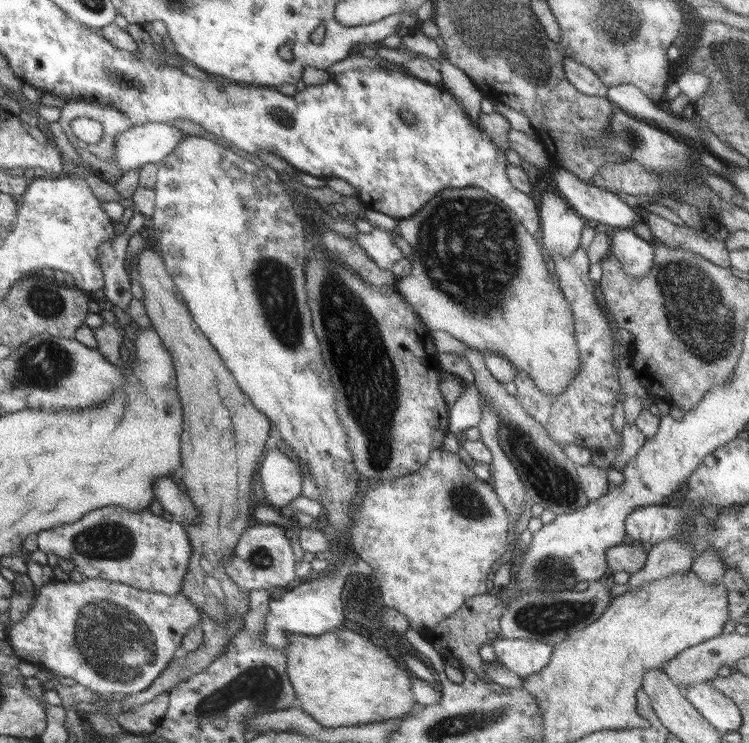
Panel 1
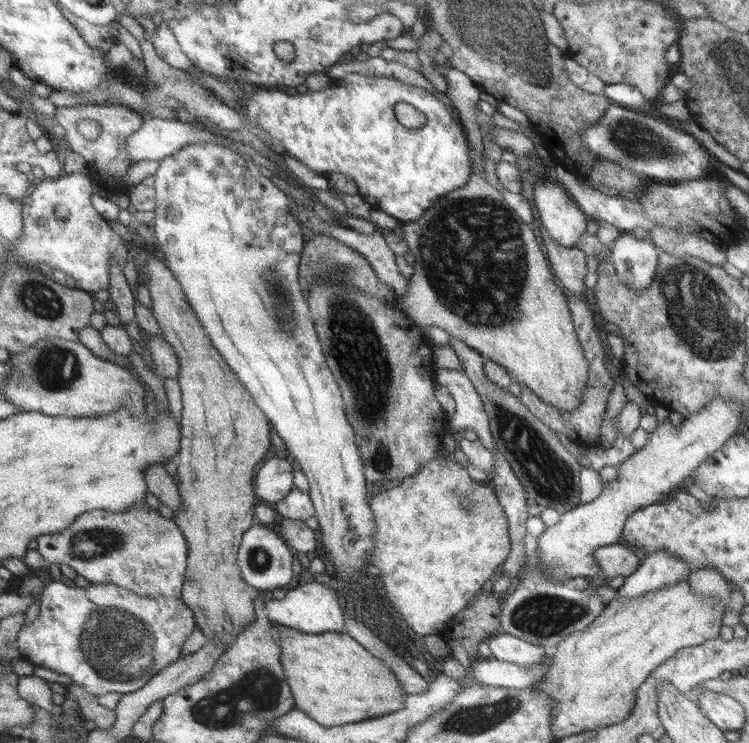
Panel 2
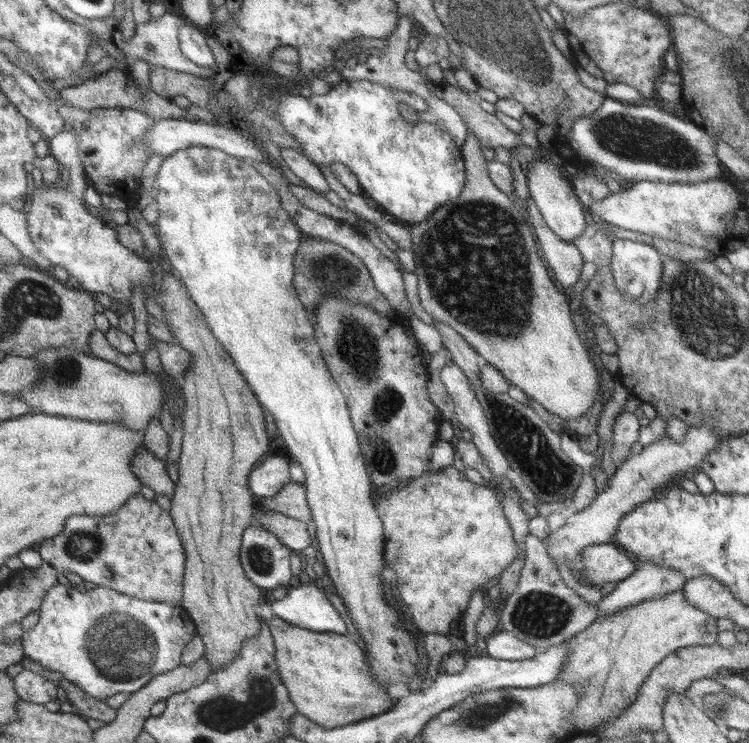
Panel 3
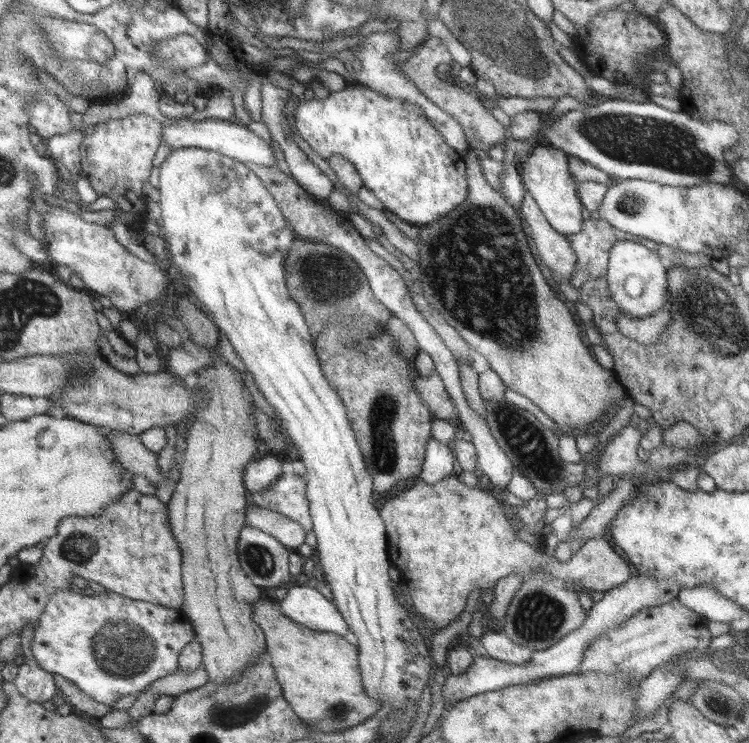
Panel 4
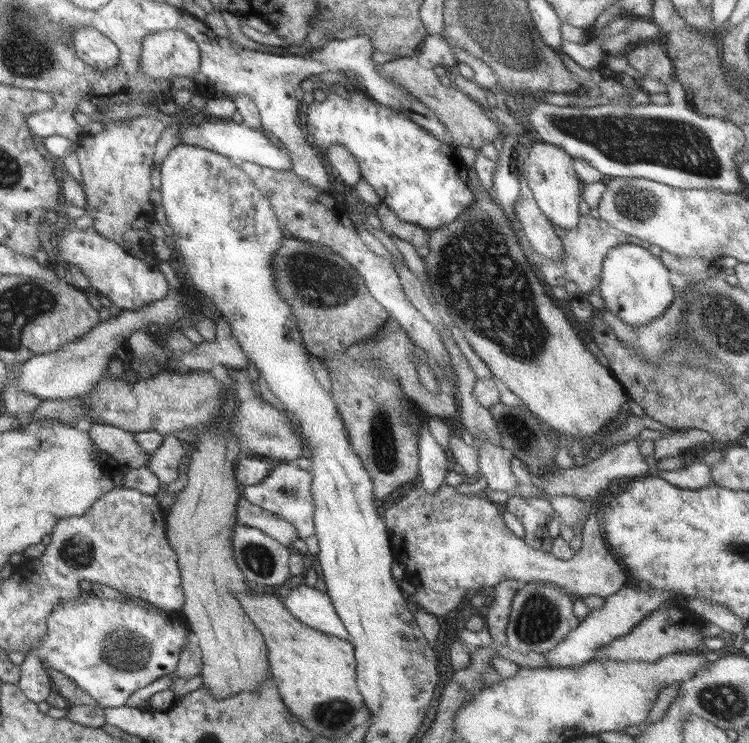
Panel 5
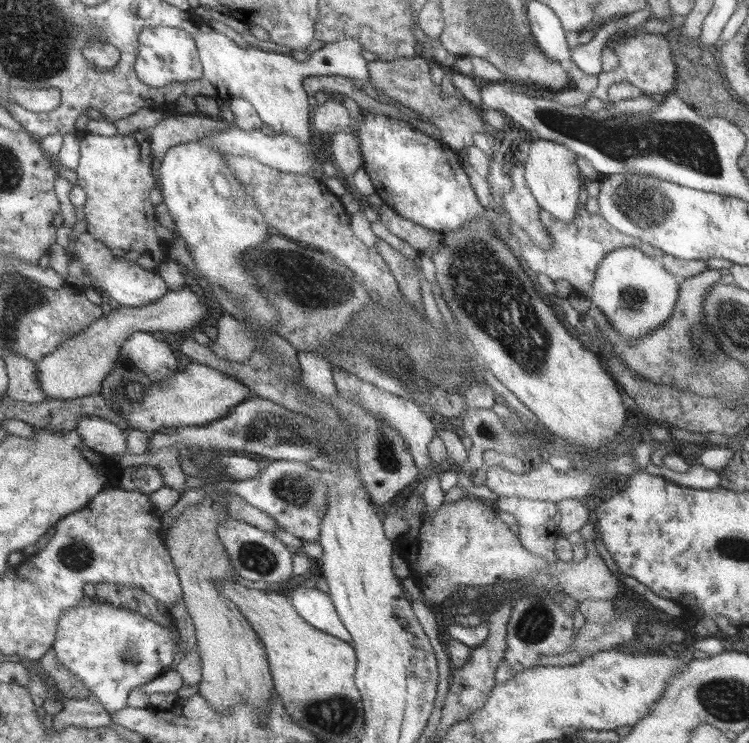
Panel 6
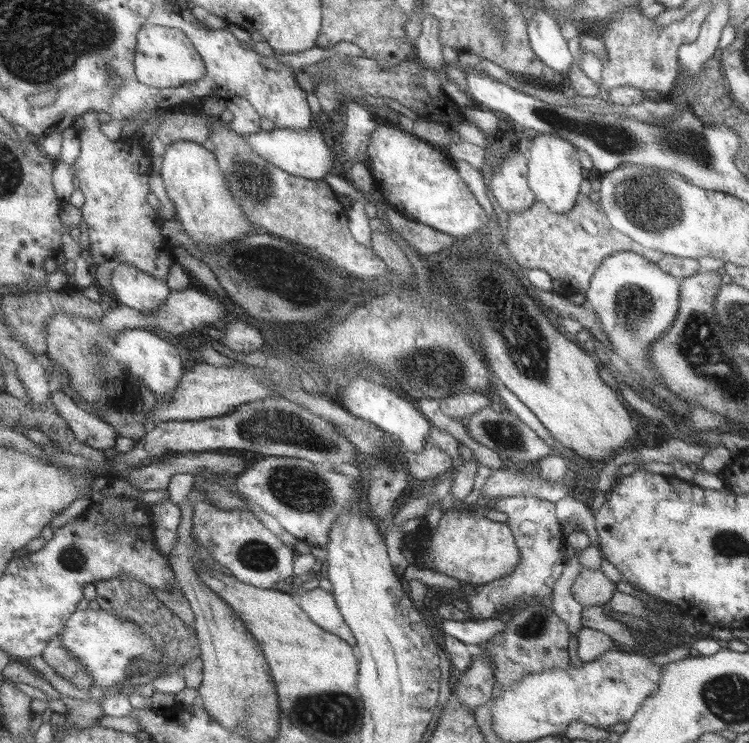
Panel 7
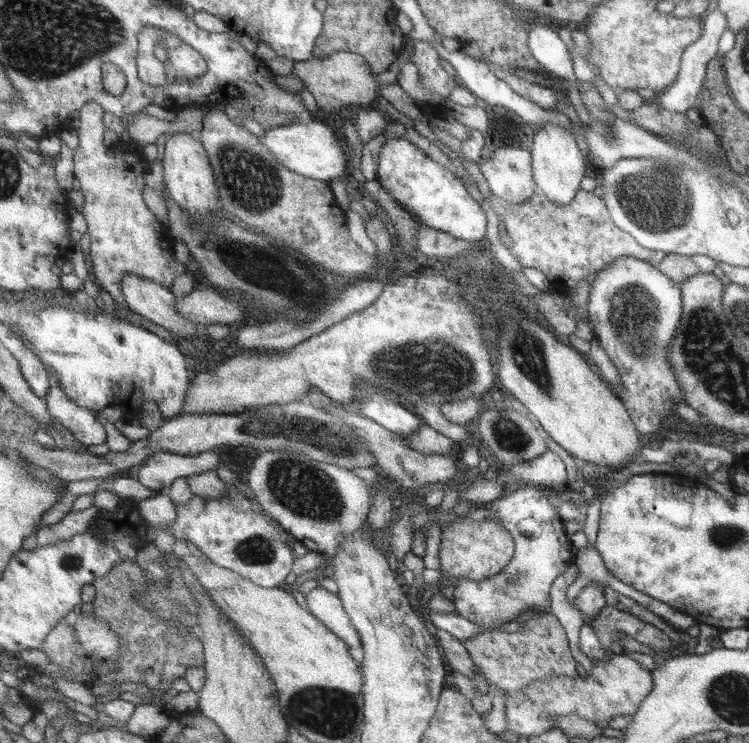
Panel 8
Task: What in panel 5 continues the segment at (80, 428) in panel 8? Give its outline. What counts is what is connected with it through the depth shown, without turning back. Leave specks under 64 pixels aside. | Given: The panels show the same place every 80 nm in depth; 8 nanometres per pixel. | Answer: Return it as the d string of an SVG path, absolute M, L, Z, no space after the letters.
M92 424L87 431L96 449L106 453L124 468L147 467L150 455L146 455L134 441L133 433L110 424Z

